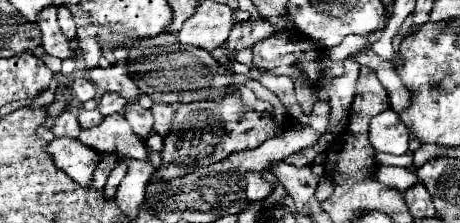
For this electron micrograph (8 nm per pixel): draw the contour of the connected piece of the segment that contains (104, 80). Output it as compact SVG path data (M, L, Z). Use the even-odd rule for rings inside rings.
M110 66L108 70L104 70L104 68L88 70L88 80L94 82L100 92L114 92L114 94L120 94L122 98L128 100L128 104L136 104L138 98L140 98L140 90L138 90L138 86L134 84L134 80L126 74L126 66Z

